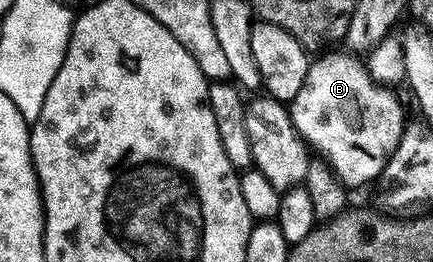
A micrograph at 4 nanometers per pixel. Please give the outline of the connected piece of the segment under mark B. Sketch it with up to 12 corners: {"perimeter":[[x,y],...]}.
{"perimeter":[[357,55],[311,63],[288,101],[342,187],[373,185],[408,117]]}

